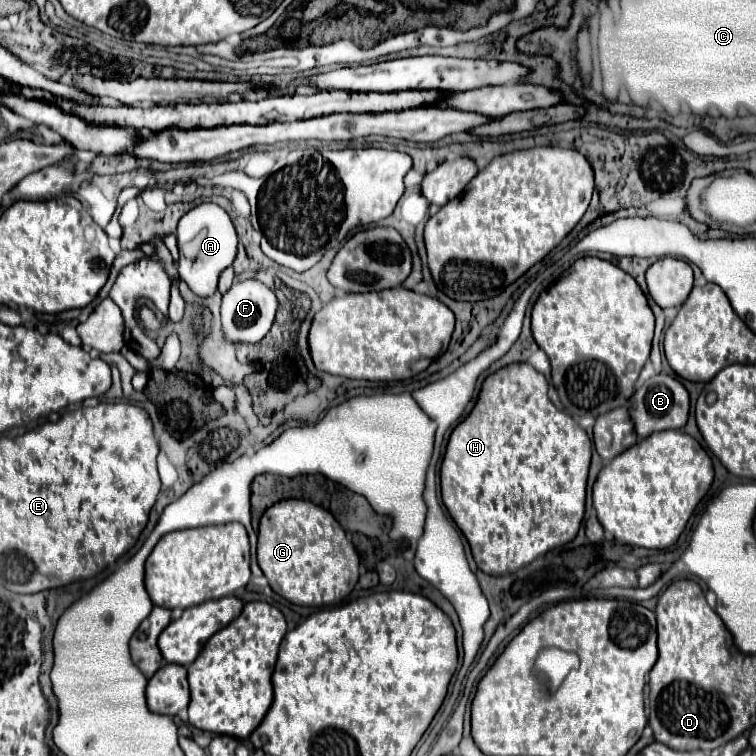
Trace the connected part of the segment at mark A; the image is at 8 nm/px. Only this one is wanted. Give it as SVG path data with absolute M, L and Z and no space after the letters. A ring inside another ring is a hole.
M201 203L179 221L177 229L179 243L179 277L189 285L197 297L211 297L217 291L217 279L225 267L229 267L237 253L237 233L225 209L215 203Z

